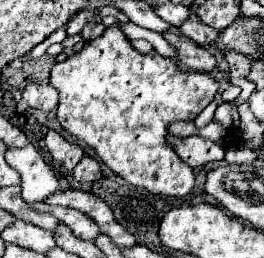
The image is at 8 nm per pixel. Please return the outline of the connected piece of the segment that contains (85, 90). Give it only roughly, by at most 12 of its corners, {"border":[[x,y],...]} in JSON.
{"border":[[118,24],[50,72],[56,118],[132,186],[188,196],[172,122],[212,76]]}

